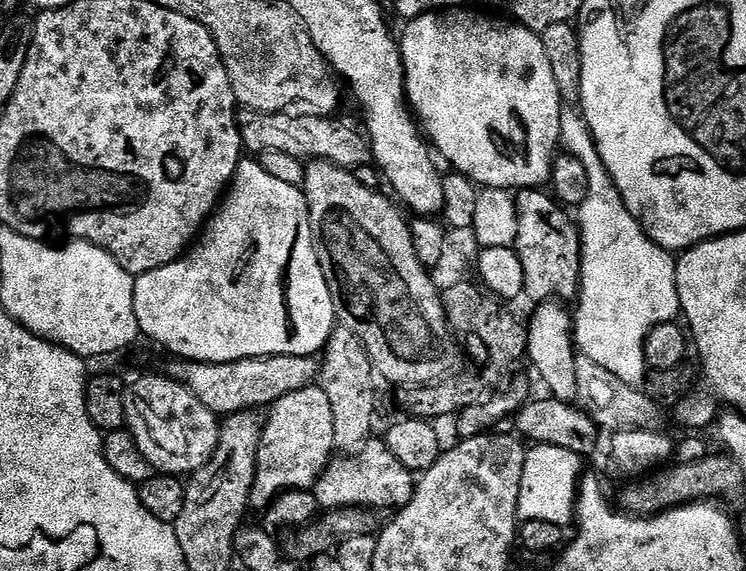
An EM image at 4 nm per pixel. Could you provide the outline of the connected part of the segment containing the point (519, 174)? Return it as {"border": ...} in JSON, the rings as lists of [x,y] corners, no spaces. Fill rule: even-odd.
{"border":[[[437,10],[427,12],[425,16],[417,16],[403,26],[404,33],[399,33],[400,57],[404,60],[404,90],[406,99],[414,113],[415,119],[422,125],[427,139],[446,158],[450,158],[453,169],[467,176],[473,184],[486,188],[507,188],[519,190],[522,188],[540,188],[547,185],[552,179],[552,161],[558,155],[561,147],[560,141],[560,114],[562,111],[559,96],[558,82],[554,82],[554,70],[550,67],[550,58],[546,58],[546,46],[542,46],[539,35],[523,26],[500,28],[496,20],[491,20],[491,15],[481,14],[473,10]]]}

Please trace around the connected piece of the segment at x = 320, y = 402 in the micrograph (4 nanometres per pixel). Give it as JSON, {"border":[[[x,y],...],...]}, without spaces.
{"border":[[[323,388],[294,390],[294,394],[286,394],[286,398],[278,398],[278,402],[271,404],[266,415],[268,421],[263,421],[256,455],[256,481],[248,503],[252,510],[267,510],[284,492],[311,489],[337,451],[334,413]]]}

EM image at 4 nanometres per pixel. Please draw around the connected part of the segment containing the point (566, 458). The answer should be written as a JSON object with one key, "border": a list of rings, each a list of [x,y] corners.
{"border":[[[549,444],[535,445],[524,467],[520,487],[519,519],[521,521],[538,519],[561,526],[568,526],[568,523],[571,525],[576,514],[576,498],[582,479],[580,464],[582,457],[570,450],[562,450]]]}

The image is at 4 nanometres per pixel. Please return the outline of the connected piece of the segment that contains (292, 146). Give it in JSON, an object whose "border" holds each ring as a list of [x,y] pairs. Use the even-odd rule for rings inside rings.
{"border":[[[249,112],[239,113],[240,137],[249,153],[259,154],[266,150],[278,150],[278,154],[290,154],[294,158],[311,162],[325,160],[339,168],[349,170],[372,164],[372,146],[363,131],[351,128],[348,124],[332,116],[308,114],[312,116],[292,116],[288,112]]]}

